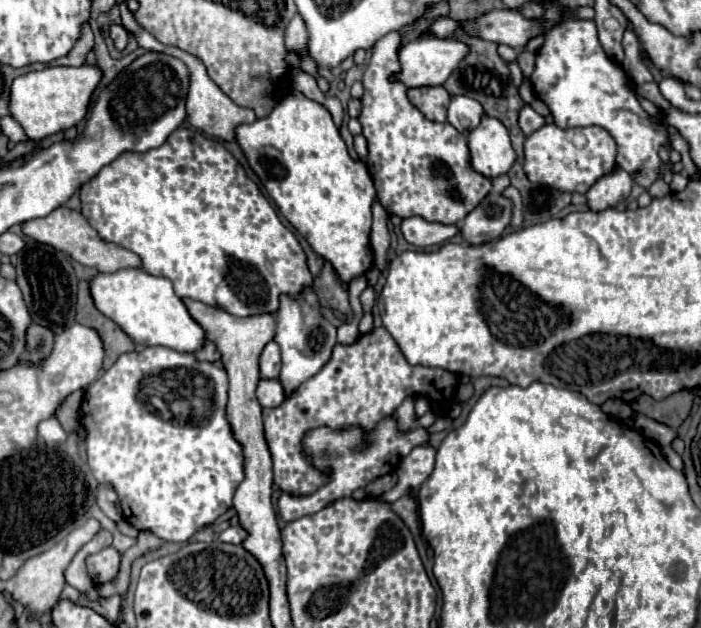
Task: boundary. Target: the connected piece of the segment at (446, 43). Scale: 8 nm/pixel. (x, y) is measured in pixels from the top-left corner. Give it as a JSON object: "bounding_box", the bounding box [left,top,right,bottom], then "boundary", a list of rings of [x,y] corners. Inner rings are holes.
{"bounding_box":[395,33,469,87],"boundary":[[[421,33],[413,41],[409,41],[401,51],[399,51],[399,61],[401,61],[401,73],[395,75],[401,83],[407,87],[431,87],[431,85],[443,85],[445,79],[451,75],[451,71],[459,65],[461,59],[465,59],[469,53],[469,47],[459,41],[457,37],[437,37],[433,33]]]}

